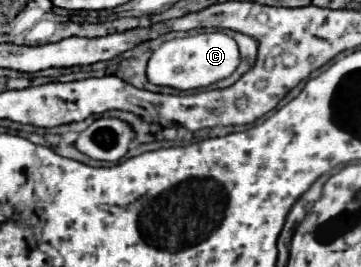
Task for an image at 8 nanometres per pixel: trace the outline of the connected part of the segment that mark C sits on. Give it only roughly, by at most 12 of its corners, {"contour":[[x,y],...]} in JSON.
{"contour":[[222,31],[164,41],[154,85],[200,89],[232,75],[236,41]]}

